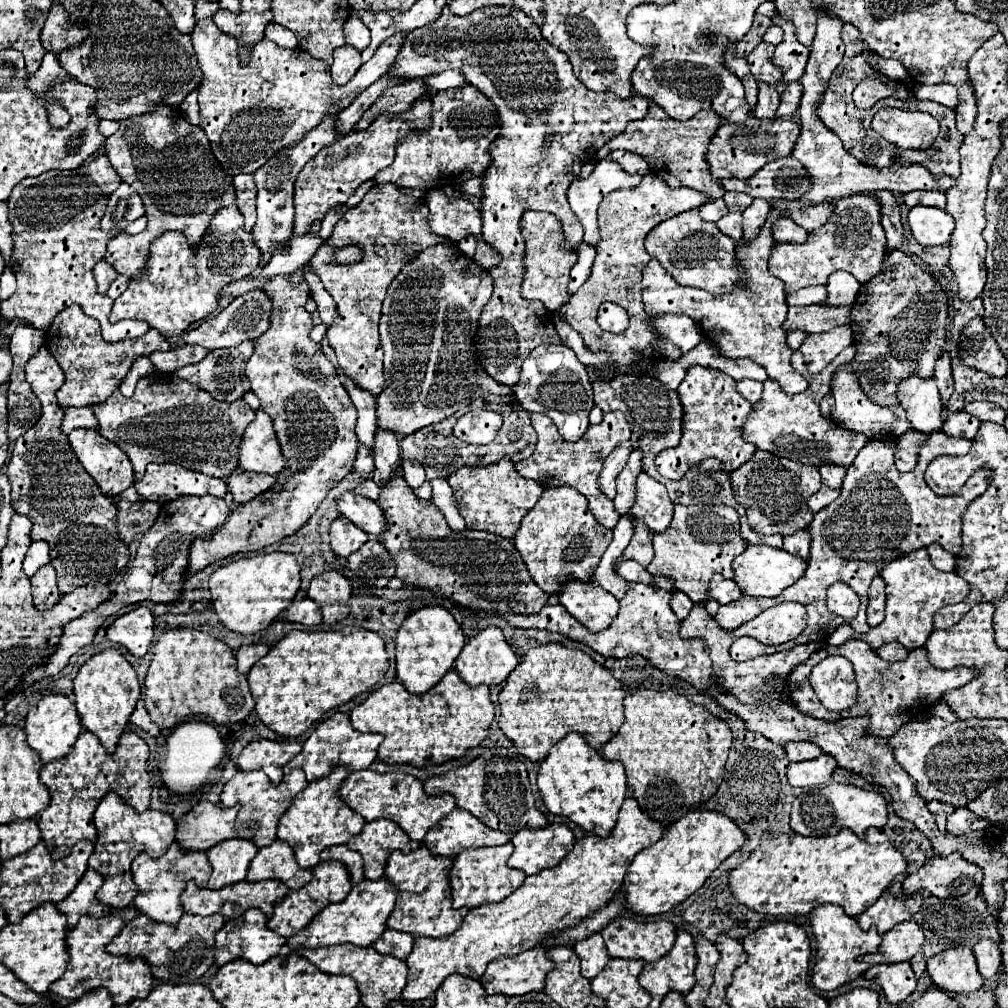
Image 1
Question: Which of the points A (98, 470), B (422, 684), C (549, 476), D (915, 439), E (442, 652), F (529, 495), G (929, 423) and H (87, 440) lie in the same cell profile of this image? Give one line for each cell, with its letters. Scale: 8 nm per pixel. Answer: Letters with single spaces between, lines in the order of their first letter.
A H
B E
C
D
F
G

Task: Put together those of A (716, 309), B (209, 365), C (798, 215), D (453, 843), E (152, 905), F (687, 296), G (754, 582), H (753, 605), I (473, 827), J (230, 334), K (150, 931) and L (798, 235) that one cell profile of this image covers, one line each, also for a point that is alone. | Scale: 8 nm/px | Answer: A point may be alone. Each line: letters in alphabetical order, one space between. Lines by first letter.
A F
B
C
D I
E
G
H
J
K
L

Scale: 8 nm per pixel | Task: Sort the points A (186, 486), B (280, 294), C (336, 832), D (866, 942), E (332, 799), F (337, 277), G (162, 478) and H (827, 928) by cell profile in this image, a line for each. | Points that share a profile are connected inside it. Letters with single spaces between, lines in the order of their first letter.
A G
B
C E
D H
F

